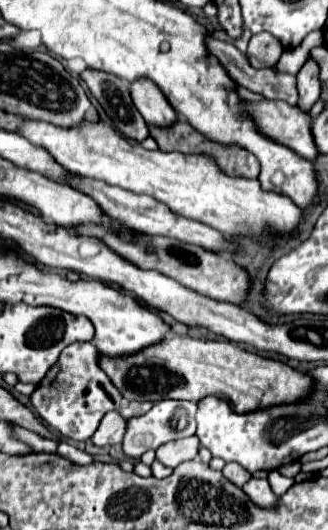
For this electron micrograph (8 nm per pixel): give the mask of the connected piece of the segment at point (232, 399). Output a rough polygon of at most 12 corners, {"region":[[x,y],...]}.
{"region":[[168,336],[100,368],[128,402],[298,402],[308,374],[232,342]]}

